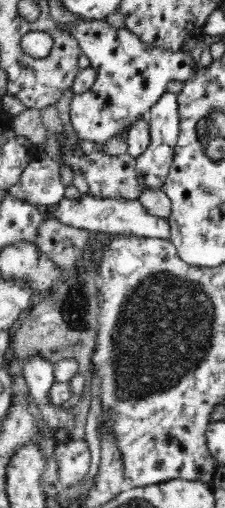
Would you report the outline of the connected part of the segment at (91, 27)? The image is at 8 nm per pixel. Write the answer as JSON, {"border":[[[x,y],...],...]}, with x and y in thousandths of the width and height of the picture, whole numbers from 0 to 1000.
{"border":[[[351,35],[320,49],[249,47],[267,63],[329,75],[364,106],[431,138],[422,165],[373,183],[329,183],[311,203],[311,240],[351,276],[467,281],[533,256],[582,248],[698,201],[769,157],[840,161],[889,134],[844,100],[773,102],[676,94],[564,55],[520,55],[471,39]]]}

